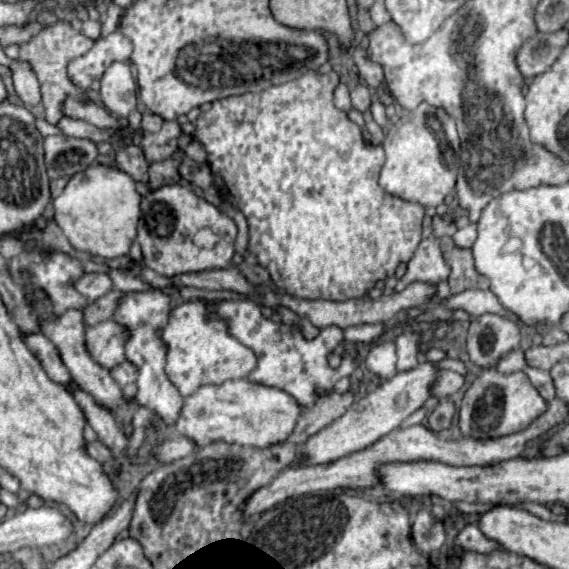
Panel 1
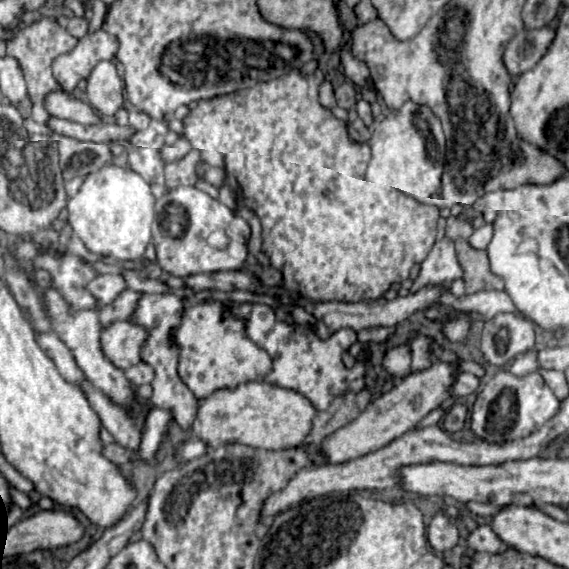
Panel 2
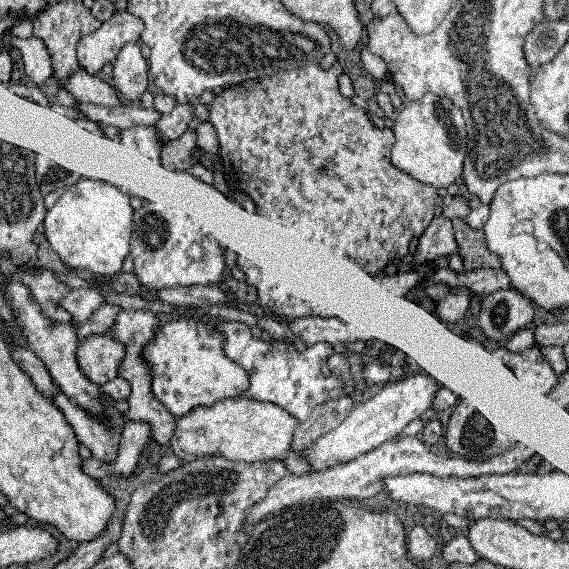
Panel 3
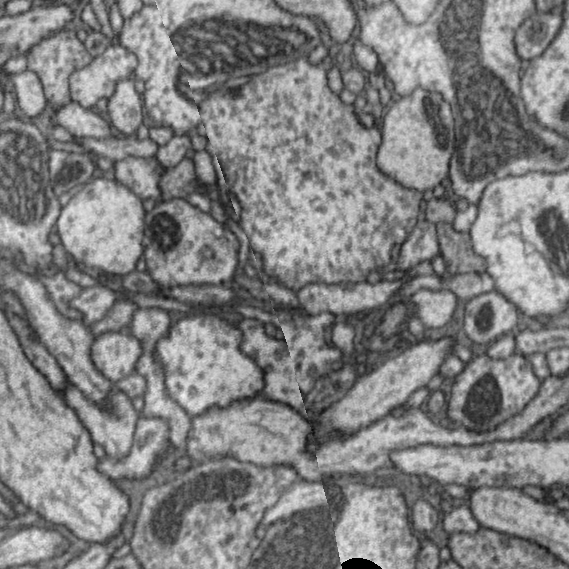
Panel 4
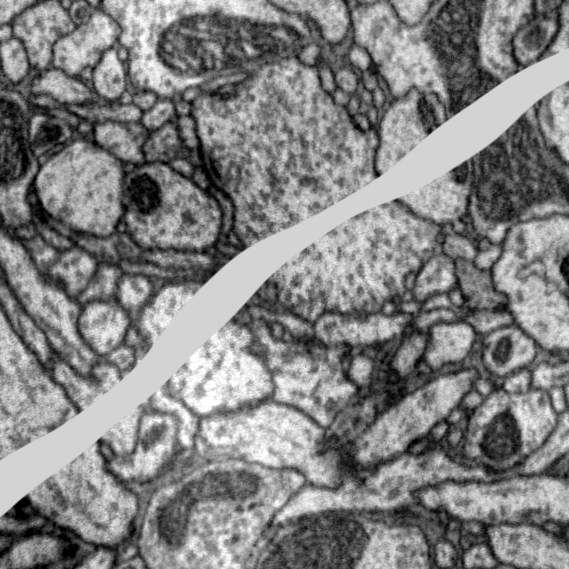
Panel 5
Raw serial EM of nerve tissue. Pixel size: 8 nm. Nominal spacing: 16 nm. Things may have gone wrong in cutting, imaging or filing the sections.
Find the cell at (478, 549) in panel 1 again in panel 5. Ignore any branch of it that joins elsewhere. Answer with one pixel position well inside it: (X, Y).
(480, 557)

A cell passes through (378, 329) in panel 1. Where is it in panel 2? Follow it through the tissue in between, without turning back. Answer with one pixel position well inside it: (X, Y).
(381, 335)

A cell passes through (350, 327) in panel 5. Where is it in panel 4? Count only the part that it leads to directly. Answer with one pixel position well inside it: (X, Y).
(347, 299)

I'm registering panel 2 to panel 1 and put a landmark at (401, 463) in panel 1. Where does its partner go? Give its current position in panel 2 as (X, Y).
(415, 465)

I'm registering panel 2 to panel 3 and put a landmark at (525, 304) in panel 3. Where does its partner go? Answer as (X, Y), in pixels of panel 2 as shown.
(527, 327)

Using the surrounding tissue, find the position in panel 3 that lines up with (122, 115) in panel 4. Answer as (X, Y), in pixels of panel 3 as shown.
(128, 81)

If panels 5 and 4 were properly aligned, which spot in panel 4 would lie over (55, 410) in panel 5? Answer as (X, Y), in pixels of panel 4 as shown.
(66, 435)

